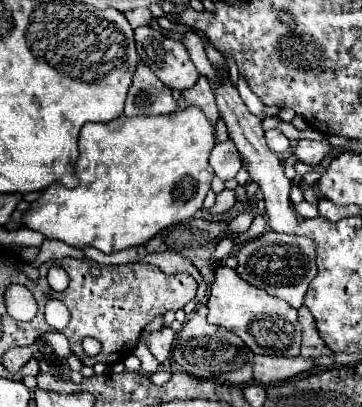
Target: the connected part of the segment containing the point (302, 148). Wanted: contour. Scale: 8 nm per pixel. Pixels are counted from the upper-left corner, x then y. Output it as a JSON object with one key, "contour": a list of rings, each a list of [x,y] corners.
{"contour":[[[308,139],[298,141],[298,147],[294,149],[294,153],[306,165],[318,165],[322,159],[336,155],[332,145],[326,145],[324,141],[308,141]]]}

